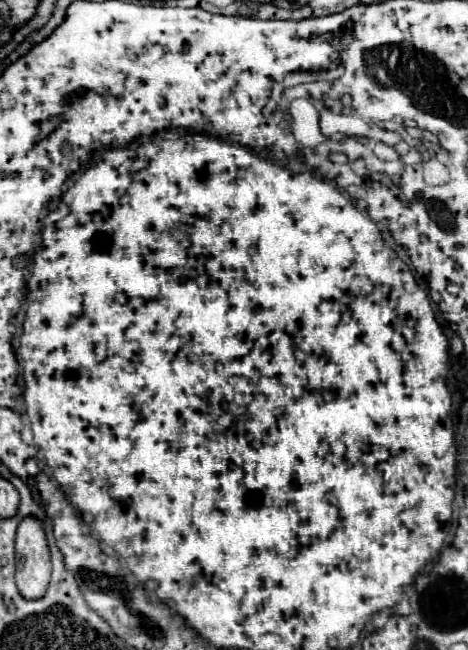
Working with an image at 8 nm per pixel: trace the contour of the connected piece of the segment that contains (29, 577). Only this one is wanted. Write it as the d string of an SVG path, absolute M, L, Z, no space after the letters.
M24 517L16 531L16 585L26 599L40 599L50 581L50 549L44 523L38 517Z

